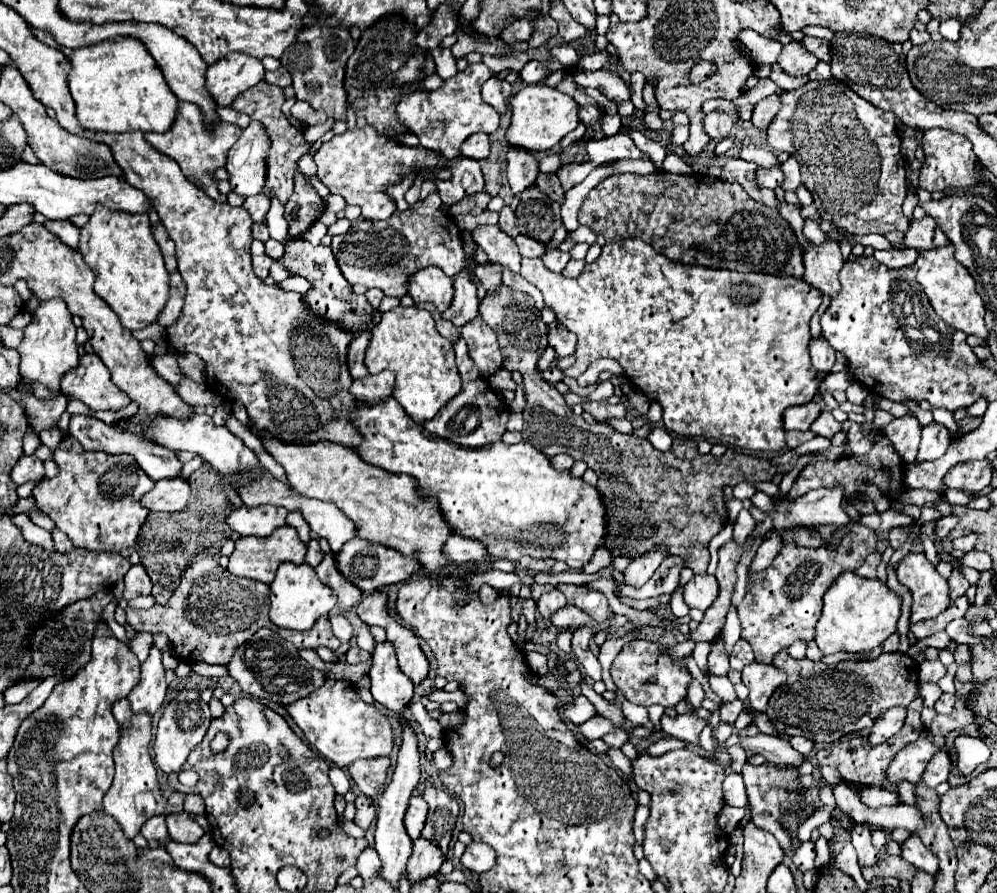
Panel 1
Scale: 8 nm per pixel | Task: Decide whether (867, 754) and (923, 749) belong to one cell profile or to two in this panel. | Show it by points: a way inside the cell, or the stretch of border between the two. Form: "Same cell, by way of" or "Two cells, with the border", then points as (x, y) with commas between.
Two cells, with the border (885, 782), (886, 769), (894, 755), (904, 747), (909, 746), (910, 743), (917, 741), (924, 734)

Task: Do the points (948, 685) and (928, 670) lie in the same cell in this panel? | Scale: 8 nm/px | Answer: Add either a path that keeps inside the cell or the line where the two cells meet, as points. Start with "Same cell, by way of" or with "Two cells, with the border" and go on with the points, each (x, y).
Two cells, with the border (938, 683), (938, 681), (940, 681), (940, 679), (942, 679), (942, 677), (944, 677), (944, 675), (946, 675), (947, 673), (946, 666)

